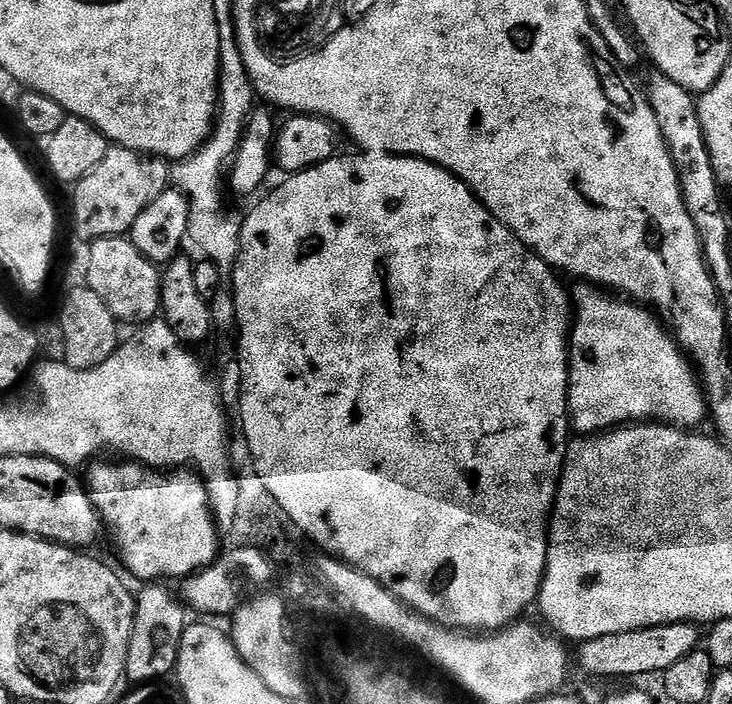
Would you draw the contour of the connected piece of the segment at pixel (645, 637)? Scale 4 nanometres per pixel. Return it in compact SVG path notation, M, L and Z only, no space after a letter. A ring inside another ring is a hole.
M663 624L642 630L630 630L626 634L606 634L606 638L590 638L579 645L580 668L592 676L601 676L604 680L628 680L631 676L648 676L651 672L663 674L674 662L686 658L686 654L697 651L702 644L702 632L694 624Z

